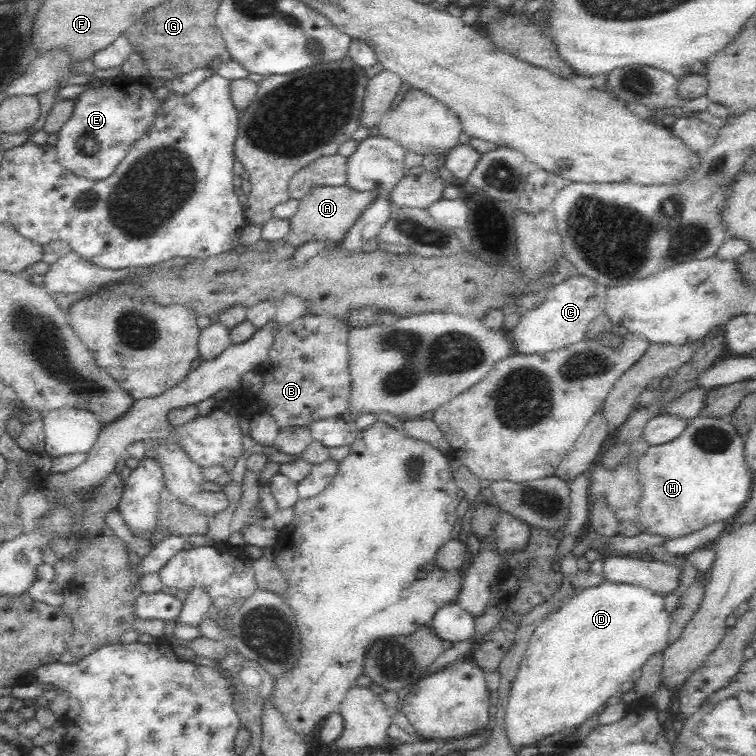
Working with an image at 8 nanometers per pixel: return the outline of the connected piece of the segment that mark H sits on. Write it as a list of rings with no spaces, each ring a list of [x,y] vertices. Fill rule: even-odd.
[[[698,414],[687,418],[685,429],[674,440],[649,446],[643,455],[638,456],[635,481],[639,496],[635,499],[635,510],[638,526],[644,533],[670,541],[719,521],[729,523],[742,510],[752,482],[743,457],[743,442],[744,436],[737,433],[728,416],[714,418]]]

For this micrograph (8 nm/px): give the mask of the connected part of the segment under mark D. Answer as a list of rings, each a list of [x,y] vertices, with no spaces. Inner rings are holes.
[[[604,581],[586,588],[541,622],[530,637],[503,706],[503,727],[509,747],[518,755],[522,748],[536,746],[546,736],[573,730],[592,714],[600,712],[606,700],[613,698],[622,684],[631,680],[635,670],[640,669],[652,654],[667,648],[668,615],[664,596],[640,586]]]

